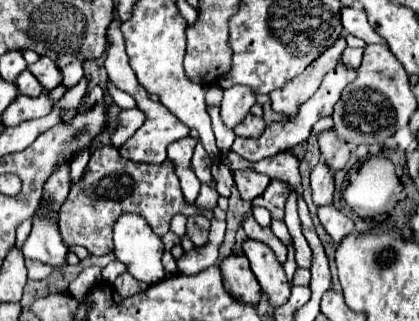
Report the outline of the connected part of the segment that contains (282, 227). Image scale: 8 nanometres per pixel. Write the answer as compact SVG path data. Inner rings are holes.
M273 219L271 221L271 231L287 245L287 243L291 243L291 237L289 237L289 231L287 231L287 225L283 223L283 221L279 221L279 219Z

